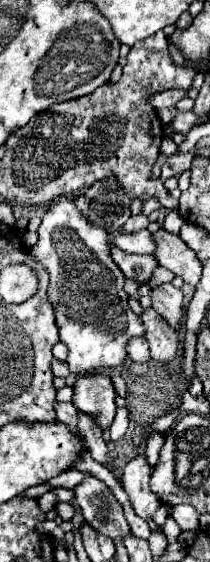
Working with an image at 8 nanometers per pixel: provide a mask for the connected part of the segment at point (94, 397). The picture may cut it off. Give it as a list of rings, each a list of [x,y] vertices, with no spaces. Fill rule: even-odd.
[[[109,374],[79,376],[73,386],[73,404],[93,416],[101,428],[111,426],[115,418],[115,388]]]

